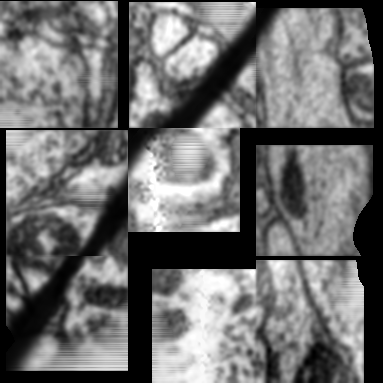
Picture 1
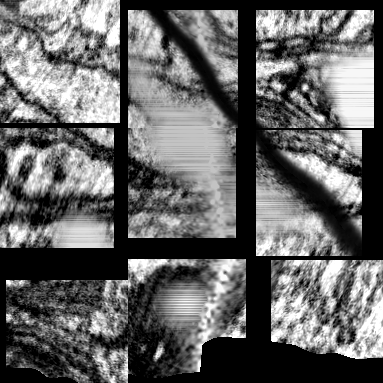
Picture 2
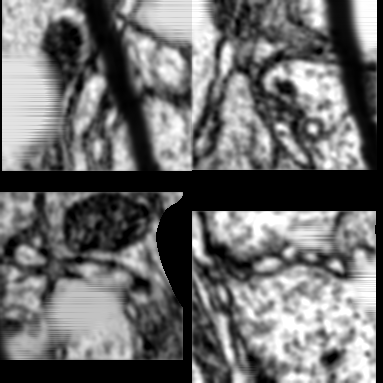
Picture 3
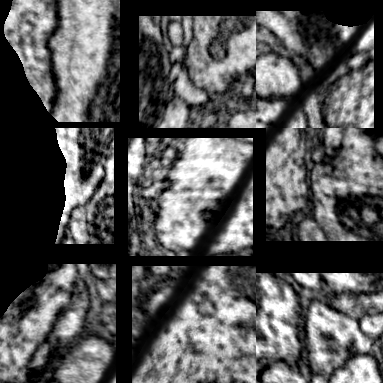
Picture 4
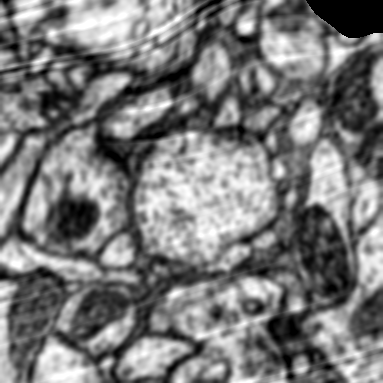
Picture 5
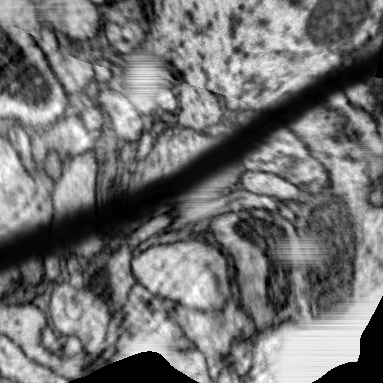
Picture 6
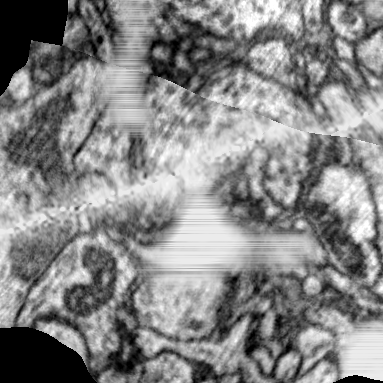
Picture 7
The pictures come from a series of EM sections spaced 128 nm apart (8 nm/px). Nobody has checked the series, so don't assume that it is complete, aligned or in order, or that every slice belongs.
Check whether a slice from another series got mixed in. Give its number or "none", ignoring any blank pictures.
2

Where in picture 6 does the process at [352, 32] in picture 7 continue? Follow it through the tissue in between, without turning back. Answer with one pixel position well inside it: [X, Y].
[73, 17]

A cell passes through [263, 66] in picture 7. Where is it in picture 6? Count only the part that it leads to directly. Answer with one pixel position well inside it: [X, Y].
[199, 104]

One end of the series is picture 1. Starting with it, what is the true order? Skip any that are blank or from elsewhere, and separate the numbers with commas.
1, 3, 4, 5, 6, 7

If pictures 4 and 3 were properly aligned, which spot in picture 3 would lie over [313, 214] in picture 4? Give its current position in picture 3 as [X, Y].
[41, 236]

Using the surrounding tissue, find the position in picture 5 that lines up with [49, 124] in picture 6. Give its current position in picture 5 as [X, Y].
[349, 158]

